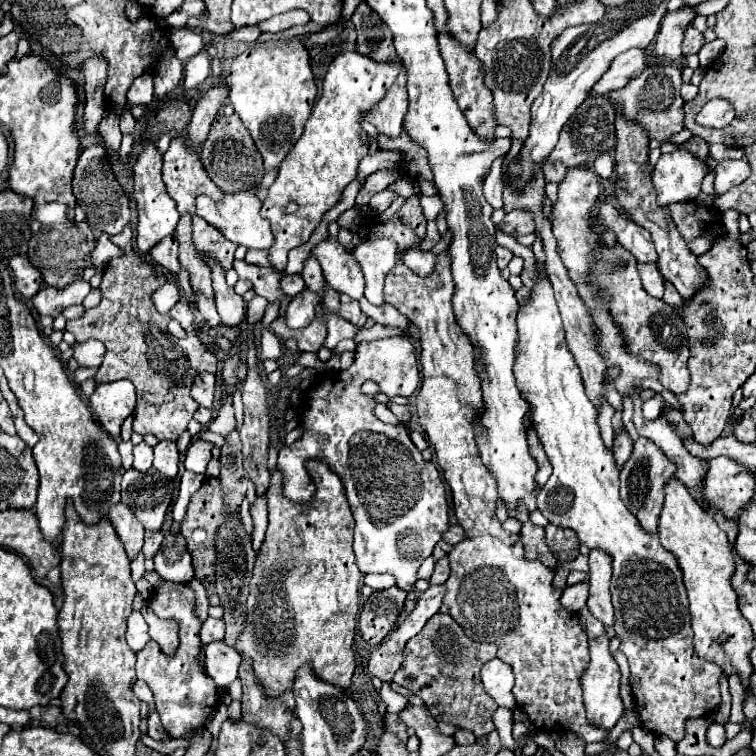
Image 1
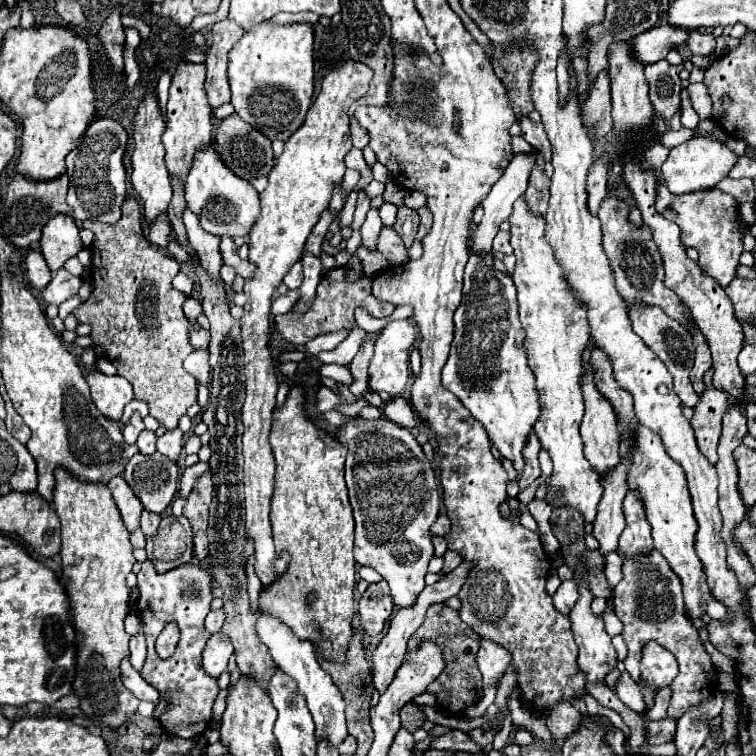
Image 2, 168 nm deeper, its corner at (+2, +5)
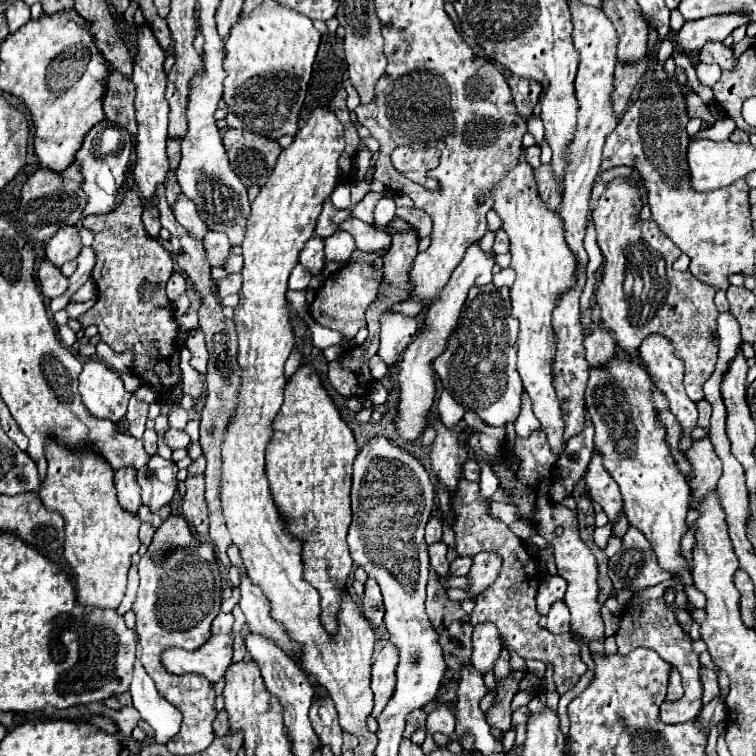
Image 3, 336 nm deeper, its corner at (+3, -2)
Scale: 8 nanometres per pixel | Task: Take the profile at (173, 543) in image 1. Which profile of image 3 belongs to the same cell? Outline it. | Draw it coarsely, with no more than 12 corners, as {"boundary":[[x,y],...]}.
{"boundary":[[171,513],[155,531],[149,553],[159,563],[171,547],[191,543],[189,523]]}

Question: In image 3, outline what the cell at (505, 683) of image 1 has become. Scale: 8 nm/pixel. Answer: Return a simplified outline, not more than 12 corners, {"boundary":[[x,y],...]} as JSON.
{"boundary":[[491,623],[473,627],[471,663],[493,669],[499,657],[499,631]]}

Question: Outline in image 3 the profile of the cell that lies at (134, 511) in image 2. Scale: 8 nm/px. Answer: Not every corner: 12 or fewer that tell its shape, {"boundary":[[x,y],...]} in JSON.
{"boundary":[[135,467],[115,471],[115,487],[121,507],[137,513],[141,487]]}

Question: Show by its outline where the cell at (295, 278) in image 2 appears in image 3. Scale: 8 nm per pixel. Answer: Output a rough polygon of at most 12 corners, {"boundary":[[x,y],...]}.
{"boundary":[[297,265],[289,277],[289,289],[307,289],[313,275]]}

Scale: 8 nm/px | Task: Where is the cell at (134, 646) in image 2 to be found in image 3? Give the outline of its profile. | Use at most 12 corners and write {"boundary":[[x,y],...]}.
{"boundary":[[135,661],[133,707],[153,727],[155,743],[167,743],[181,727],[181,711],[157,693]]}

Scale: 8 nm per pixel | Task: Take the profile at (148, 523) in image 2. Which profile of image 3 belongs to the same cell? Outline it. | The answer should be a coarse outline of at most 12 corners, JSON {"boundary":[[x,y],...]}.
{"boundary":[[139,507],[137,515],[141,521],[151,523],[155,529],[169,517],[171,507],[161,511],[149,511]]}

